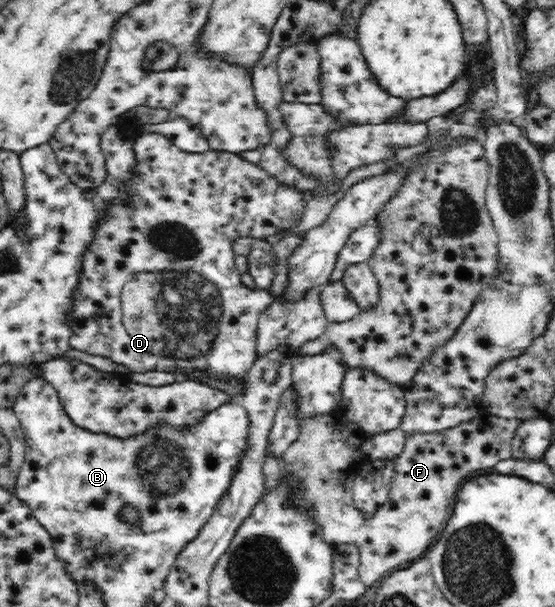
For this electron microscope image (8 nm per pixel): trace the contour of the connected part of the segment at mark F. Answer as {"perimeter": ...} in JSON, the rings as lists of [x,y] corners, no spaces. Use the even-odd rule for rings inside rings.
{"perimeter":[[[339,413],[299,424],[299,437],[285,453],[281,466],[282,469],[294,472],[298,476],[298,487],[302,487],[302,490],[298,491],[295,499],[301,503],[305,502],[307,510],[316,517],[326,542],[335,546],[349,543],[359,547],[361,556],[358,579],[369,590],[370,586],[382,581],[381,579],[389,576],[391,571],[395,571],[395,567],[403,567],[405,563],[416,561],[417,557],[421,557],[429,549],[431,541],[437,537],[439,531],[443,532],[443,527],[448,521],[447,509],[453,507],[455,497],[451,495],[457,493],[455,487],[460,488],[471,477],[491,471],[499,461],[512,458],[514,435],[521,422],[485,413],[481,420],[473,419],[441,434],[411,435],[407,439],[405,450],[397,457],[397,473],[390,486],[389,501],[383,502],[371,517],[368,517],[367,512],[355,507],[352,487],[364,462],[360,448],[363,441],[371,441],[373,435],[362,433],[360,426],[349,421],[348,416]]]}

